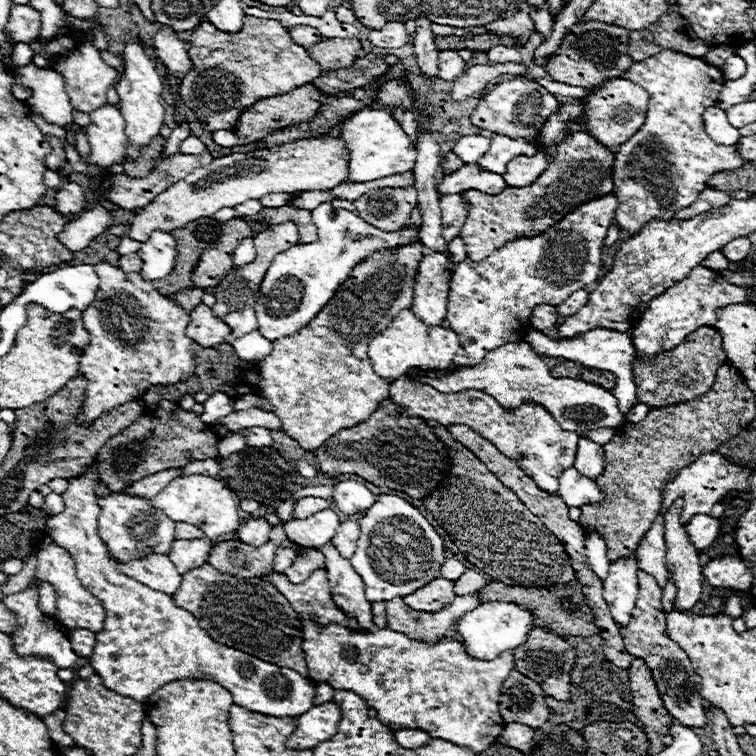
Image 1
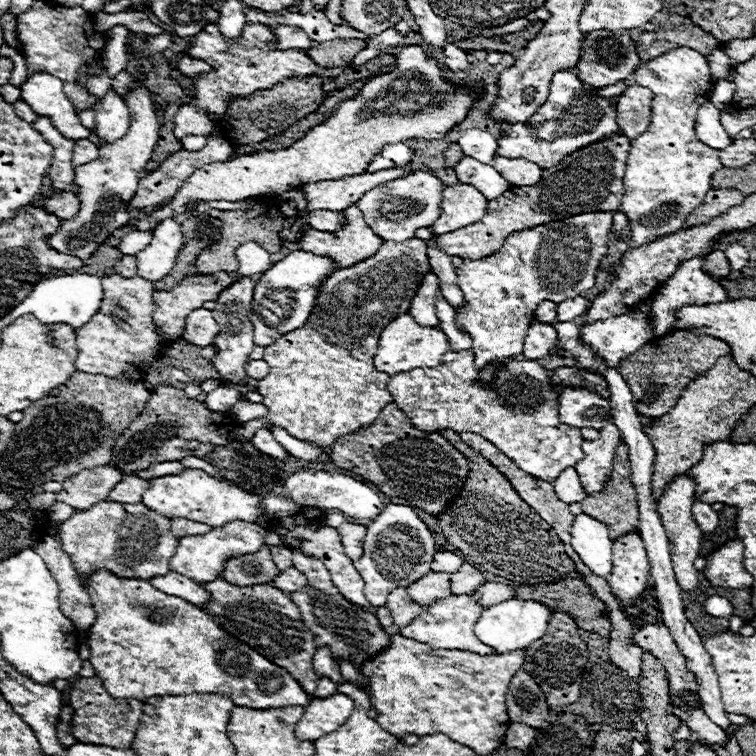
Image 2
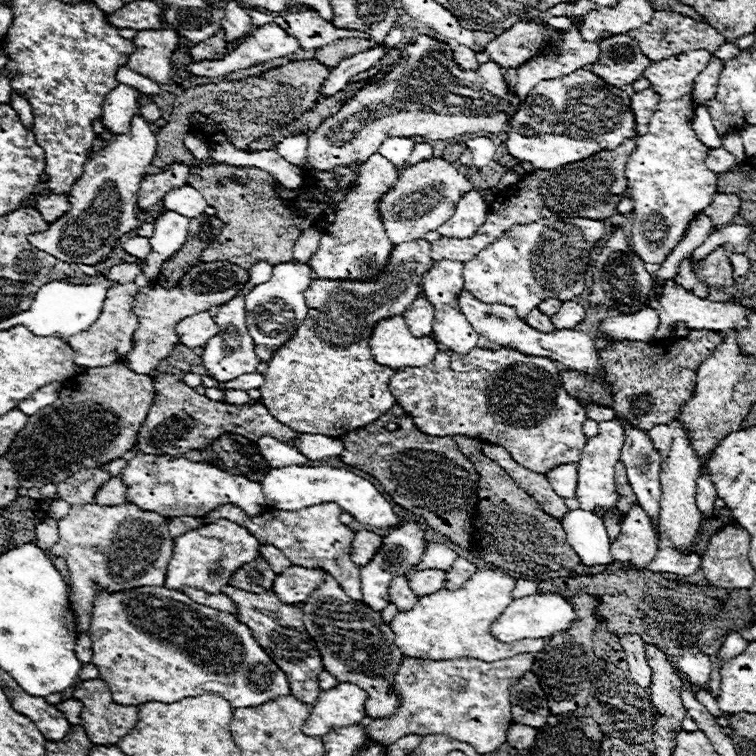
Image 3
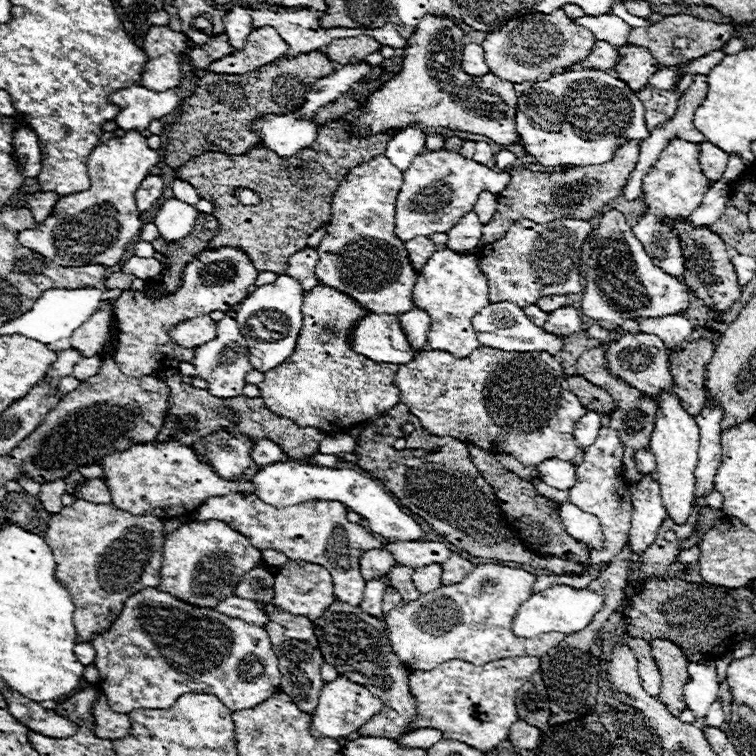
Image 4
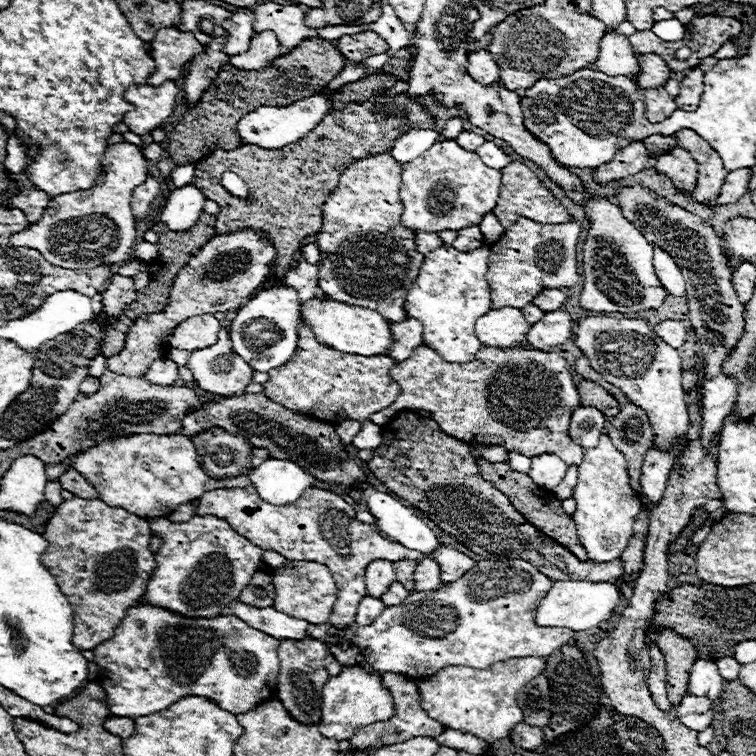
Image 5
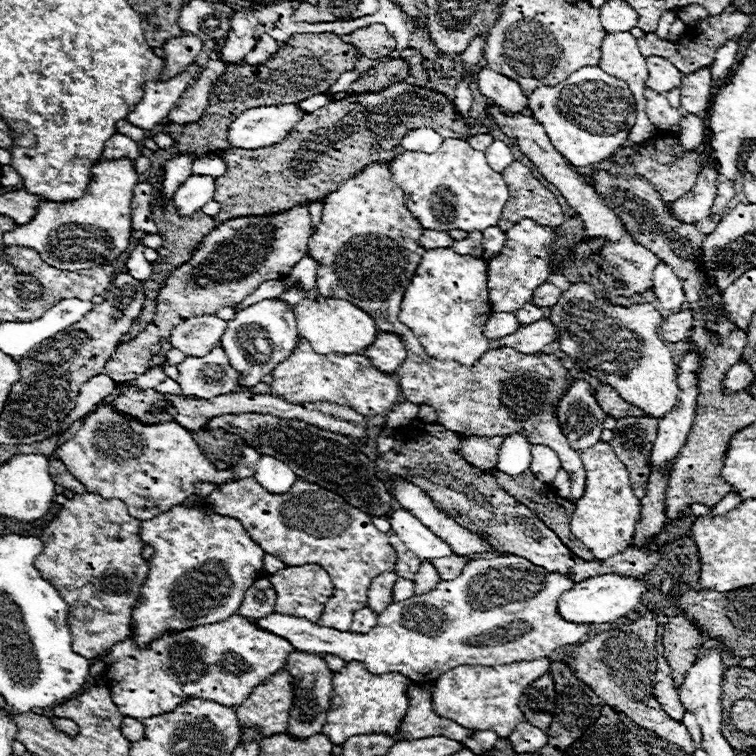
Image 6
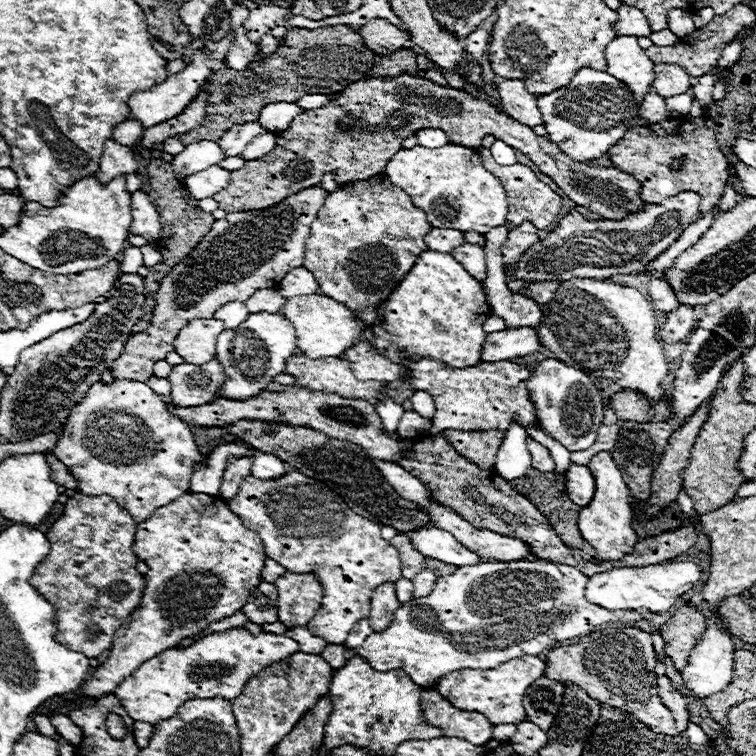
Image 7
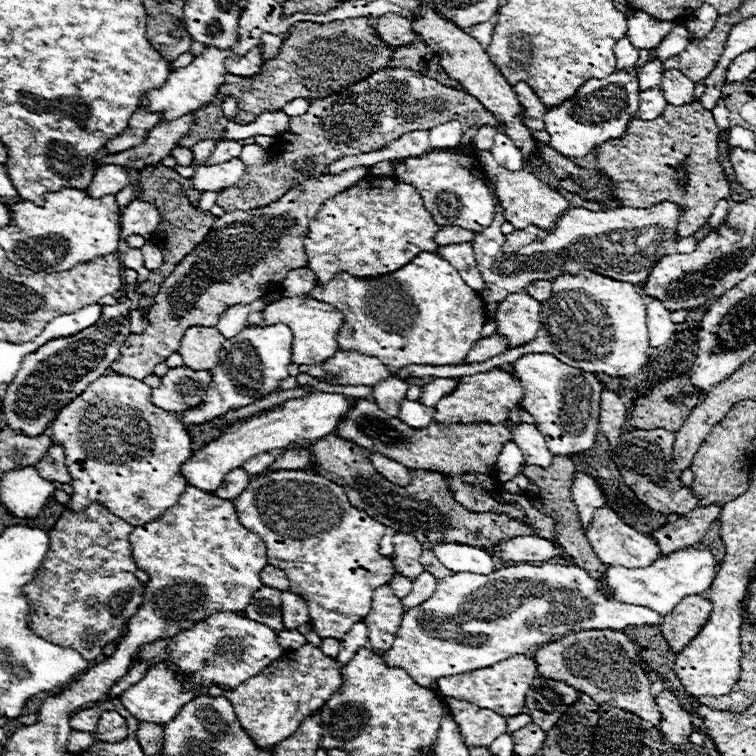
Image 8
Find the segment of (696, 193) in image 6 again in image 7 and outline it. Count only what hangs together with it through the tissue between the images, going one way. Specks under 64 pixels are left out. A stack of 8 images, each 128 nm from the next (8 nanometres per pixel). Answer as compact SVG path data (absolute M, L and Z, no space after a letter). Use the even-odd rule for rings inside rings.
M686 192L668 198L662 204L646 204L640 212L634 212L622 220L588 220L576 210L570 210L560 218L558 228L544 240L530 246L516 264L516 278L524 282L538 280L572 280L572 278L610 278L616 274L638 276L648 262L658 258L688 224L698 218L700 196Z

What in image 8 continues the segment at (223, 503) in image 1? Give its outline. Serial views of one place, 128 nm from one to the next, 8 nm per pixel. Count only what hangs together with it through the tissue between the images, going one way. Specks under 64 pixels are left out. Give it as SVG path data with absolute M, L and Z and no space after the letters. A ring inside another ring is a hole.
M102 376L50 422L52 442L66 446L74 488L66 506L72 512L98 502L114 516L140 526L162 516L186 490L178 470L192 456L190 436L176 414L158 410L150 402L150 390L130 376Z

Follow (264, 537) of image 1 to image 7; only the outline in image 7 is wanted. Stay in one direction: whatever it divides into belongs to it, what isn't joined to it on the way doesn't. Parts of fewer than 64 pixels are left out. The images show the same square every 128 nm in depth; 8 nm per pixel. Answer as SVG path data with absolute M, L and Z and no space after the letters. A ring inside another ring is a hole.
M186 492L178 502L156 510L152 518L138 524L134 552L150 568L142 606L130 614L128 628L114 636L110 658L78 690L82 696L112 694L142 662L176 646L182 638L198 634L208 624L240 612L262 582L260 572L266 560L258 534L244 528L226 502L198 492Z

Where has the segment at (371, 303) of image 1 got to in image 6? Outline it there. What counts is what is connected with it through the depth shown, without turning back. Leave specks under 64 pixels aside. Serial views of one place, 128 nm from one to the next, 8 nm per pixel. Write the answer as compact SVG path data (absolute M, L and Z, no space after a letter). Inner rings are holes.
M424 230L420 244L428 250L428 248L450 248L454 244L454 238L450 238L446 232L438 232L438 230ZM300 342L298 350L290 358L274 368L274 382L270 384L270 394L286 398L288 402L336 402L358 410L362 416L370 418L376 414L386 414L398 400L398 380L374 370L370 360L360 354L314 354L308 342Z

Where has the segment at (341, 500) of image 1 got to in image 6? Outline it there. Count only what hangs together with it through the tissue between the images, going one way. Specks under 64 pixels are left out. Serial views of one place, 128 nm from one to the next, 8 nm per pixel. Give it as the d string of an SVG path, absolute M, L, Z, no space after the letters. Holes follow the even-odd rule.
M260 456L254 478L262 488L270 492L286 492L294 484L294 480L298 480L298 476L274 456ZM404 508L394 510L388 522L392 524L394 534L398 534L400 540L406 544L406 548L412 550L422 560L444 558L454 554L452 548L440 536L436 536L428 526L424 526L418 518L414 518Z

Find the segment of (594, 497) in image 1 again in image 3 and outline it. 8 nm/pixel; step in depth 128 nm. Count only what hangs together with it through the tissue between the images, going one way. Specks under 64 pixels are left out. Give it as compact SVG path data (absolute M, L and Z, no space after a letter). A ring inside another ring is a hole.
M576 464L556 466L554 470L546 472L546 478L552 490L560 498L574 498L576 496Z

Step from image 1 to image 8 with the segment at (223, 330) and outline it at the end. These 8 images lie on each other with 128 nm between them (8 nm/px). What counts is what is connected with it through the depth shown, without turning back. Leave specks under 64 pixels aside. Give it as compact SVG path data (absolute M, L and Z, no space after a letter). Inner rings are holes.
M192 326L184 332L178 354L192 370L212 370L218 366L218 352L222 348L222 342L224 338L216 328Z

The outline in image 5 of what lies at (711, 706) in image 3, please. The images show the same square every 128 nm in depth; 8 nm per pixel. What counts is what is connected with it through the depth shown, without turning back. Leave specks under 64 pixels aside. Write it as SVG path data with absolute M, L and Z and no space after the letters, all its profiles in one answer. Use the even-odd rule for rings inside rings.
M696 660L690 670L688 690L692 694L708 694L708 698L716 704L718 696L722 694L722 676L712 660ZM710 710L708 714L687 715L680 718L680 721L686 726L694 728L696 732L702 732L704 728L706 728L706 724L712 720L712 712L714 712L714 710Z

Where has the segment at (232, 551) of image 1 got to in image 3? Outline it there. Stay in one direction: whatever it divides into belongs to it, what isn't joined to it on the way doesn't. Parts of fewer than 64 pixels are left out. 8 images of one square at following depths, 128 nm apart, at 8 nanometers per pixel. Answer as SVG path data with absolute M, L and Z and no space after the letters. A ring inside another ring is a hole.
M258 556L254 562L238 568L232 578L230 578L230 586L238 588L238 590L246 590L246 592L266 592L272 588L276 574L270 570L268 562L264 562L262 556Z

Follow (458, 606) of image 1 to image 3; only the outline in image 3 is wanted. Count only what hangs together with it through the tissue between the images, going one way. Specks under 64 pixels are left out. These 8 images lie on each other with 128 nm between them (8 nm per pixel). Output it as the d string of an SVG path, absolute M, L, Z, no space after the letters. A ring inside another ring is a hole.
M396 576L390 584L390 602L398 606L398 610L412 610L418 604L418 596L408 586L408 576ZM520 580L520 582L516 584L516 590L514 590L514 598L536 594L536 590L538 590L538 582L536 582L536 580Z

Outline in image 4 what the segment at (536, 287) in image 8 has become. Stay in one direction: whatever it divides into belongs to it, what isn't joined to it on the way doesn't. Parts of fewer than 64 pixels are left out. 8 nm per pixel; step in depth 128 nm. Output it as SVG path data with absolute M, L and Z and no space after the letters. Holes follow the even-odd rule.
M552 294L552 296L542 296L542 298L538 298L538 308L546 310L546 312L552 312L552 310L562 308L562 306L566 306L566 296L556 296L556 294Z

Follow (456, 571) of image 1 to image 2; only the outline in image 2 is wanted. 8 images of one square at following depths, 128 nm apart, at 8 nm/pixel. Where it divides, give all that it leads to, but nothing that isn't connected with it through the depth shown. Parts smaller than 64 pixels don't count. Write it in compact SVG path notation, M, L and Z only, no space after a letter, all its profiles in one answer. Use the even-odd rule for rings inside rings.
M440 550L440 552L434 554L434 562L432 562L432 570L434 572L448 572L448 574L452 574L454 570L458 570L458 566L462 566L462 558L456 556L454 552Z

